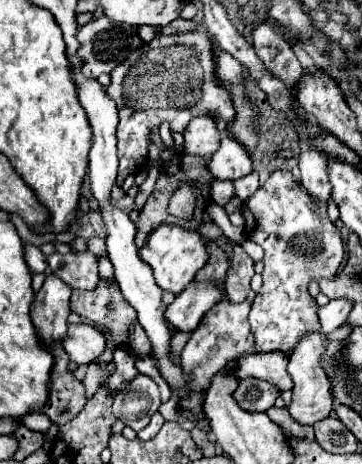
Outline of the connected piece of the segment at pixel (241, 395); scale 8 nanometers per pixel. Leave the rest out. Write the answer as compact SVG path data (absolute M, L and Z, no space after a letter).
M250 377L238 383L238 389L234 391L232 397L244 411L254 413L254 411L268 411L278 395L280 391L274 385L266 385L266 381Z

